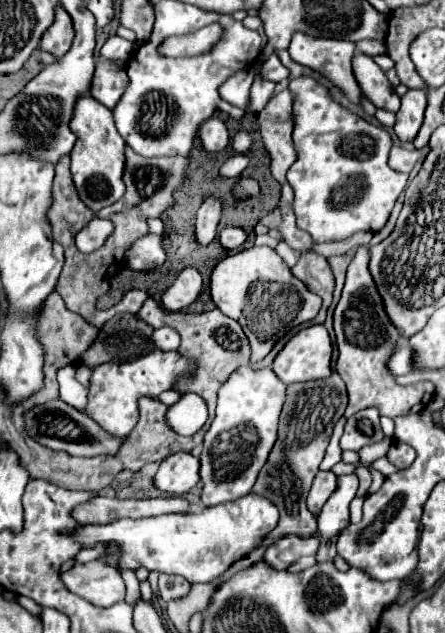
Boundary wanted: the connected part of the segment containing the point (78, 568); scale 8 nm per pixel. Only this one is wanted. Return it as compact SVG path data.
M103 561L73 565L61 577L63 585L67 585L71 593L91 601L93 605L111 607L125 599L125 583L121 573Z

